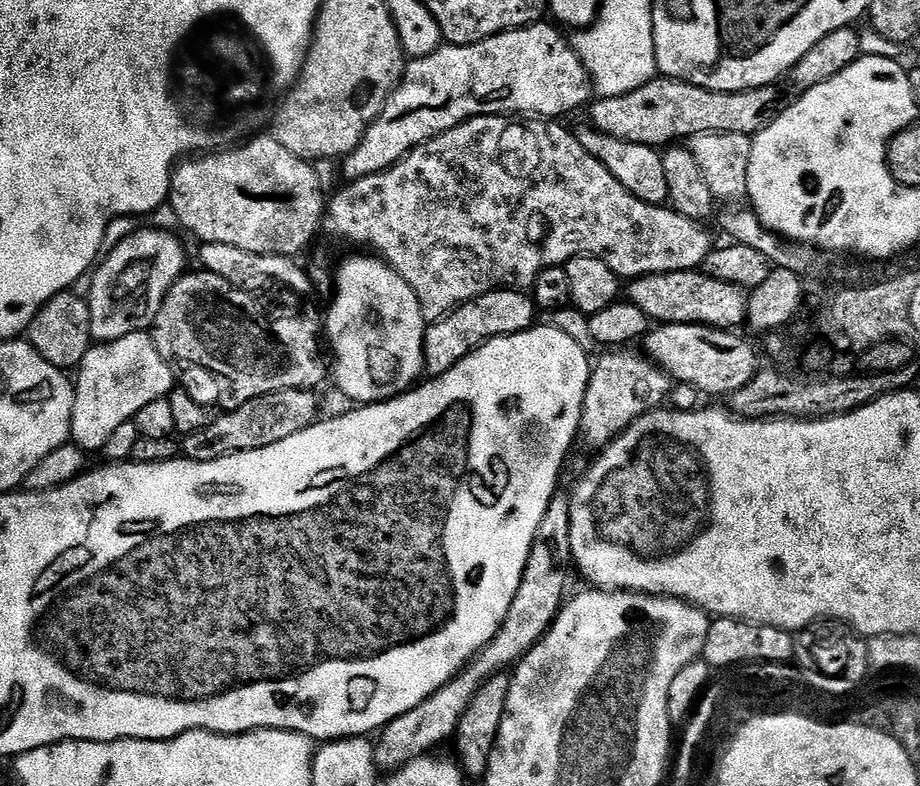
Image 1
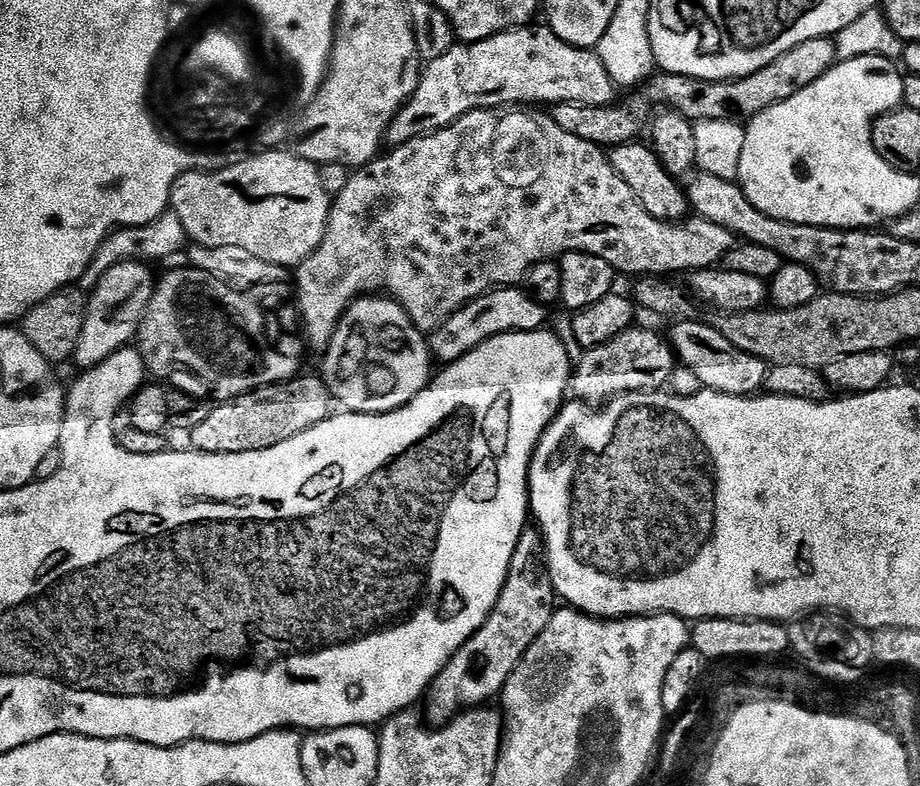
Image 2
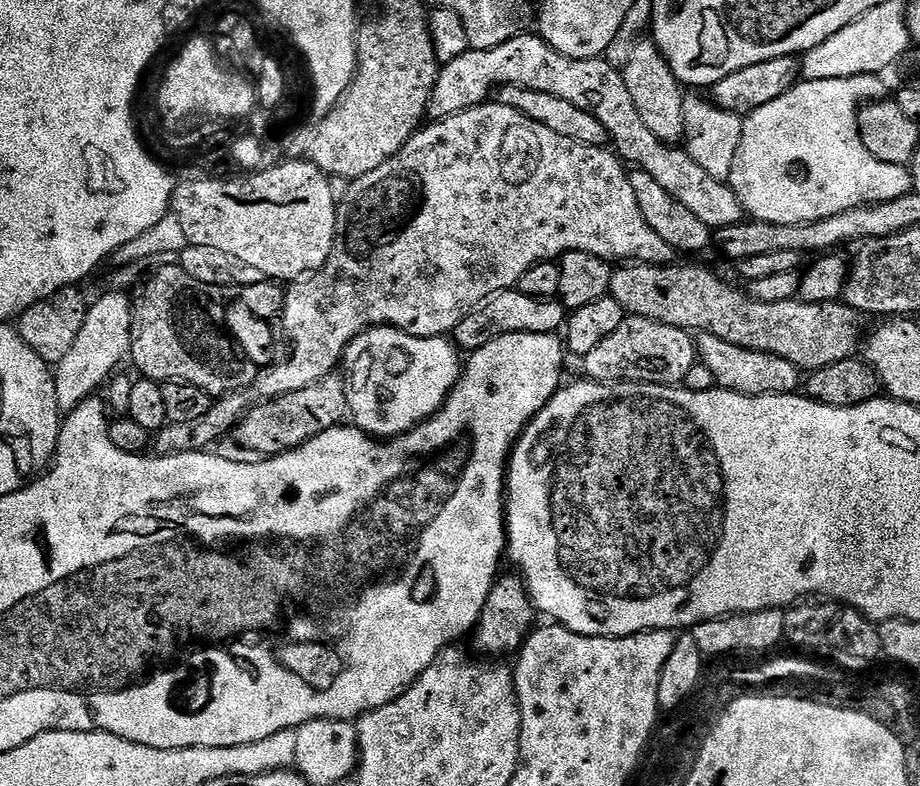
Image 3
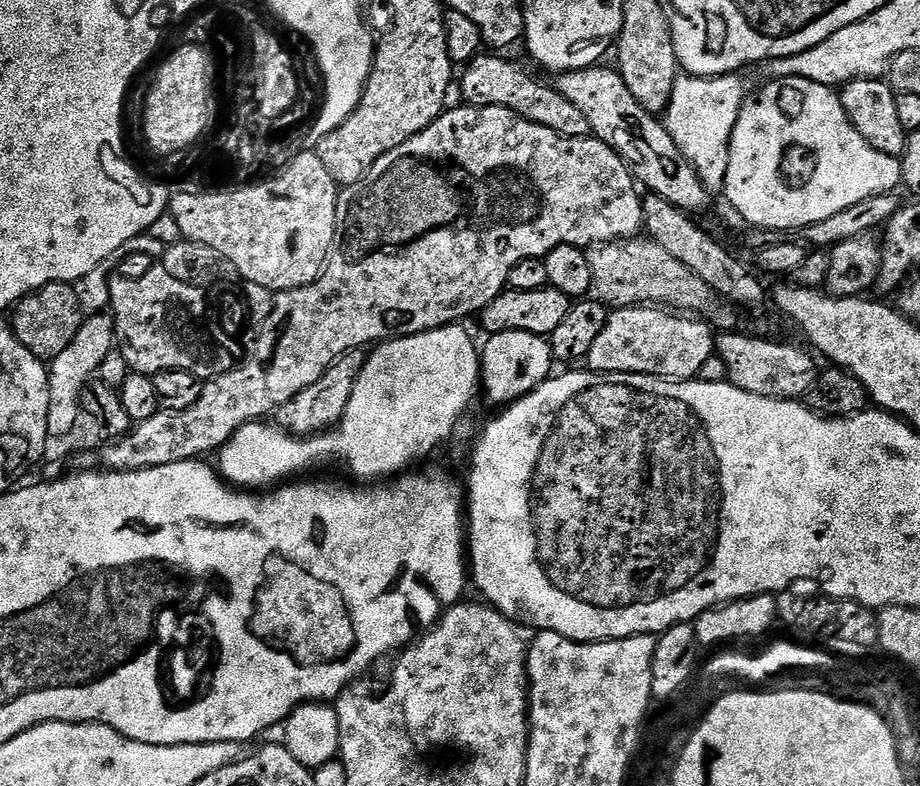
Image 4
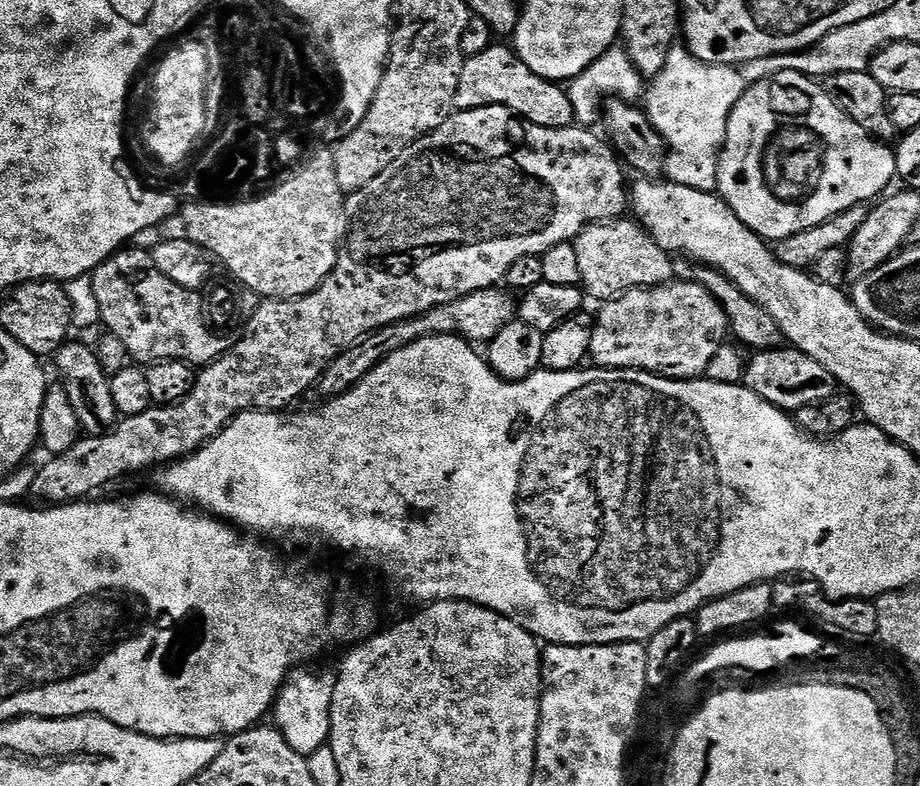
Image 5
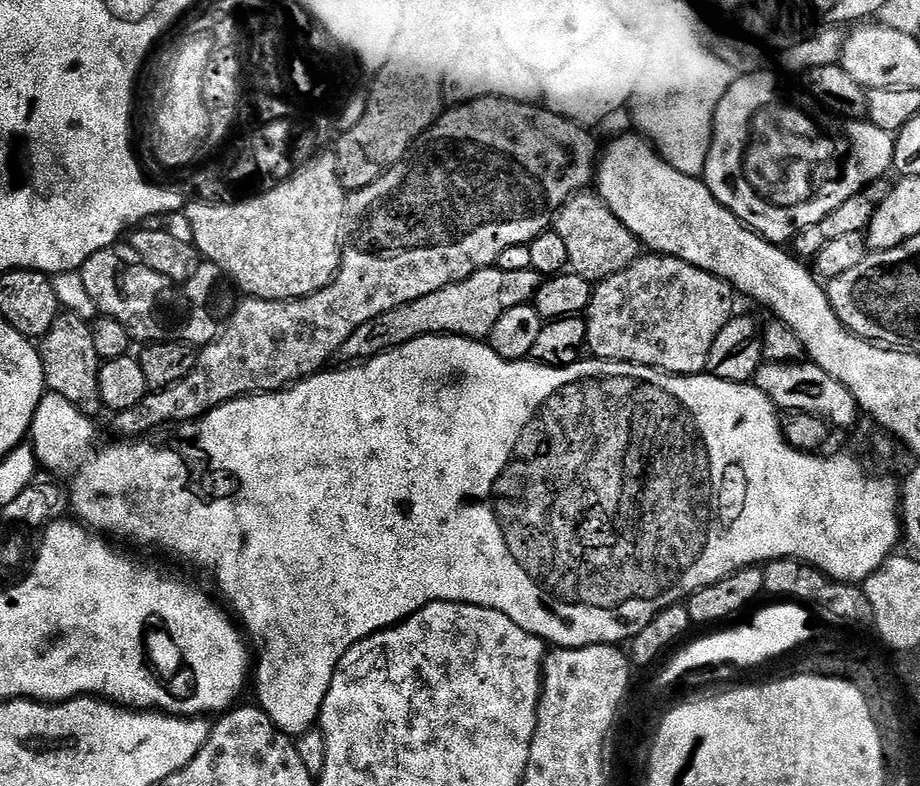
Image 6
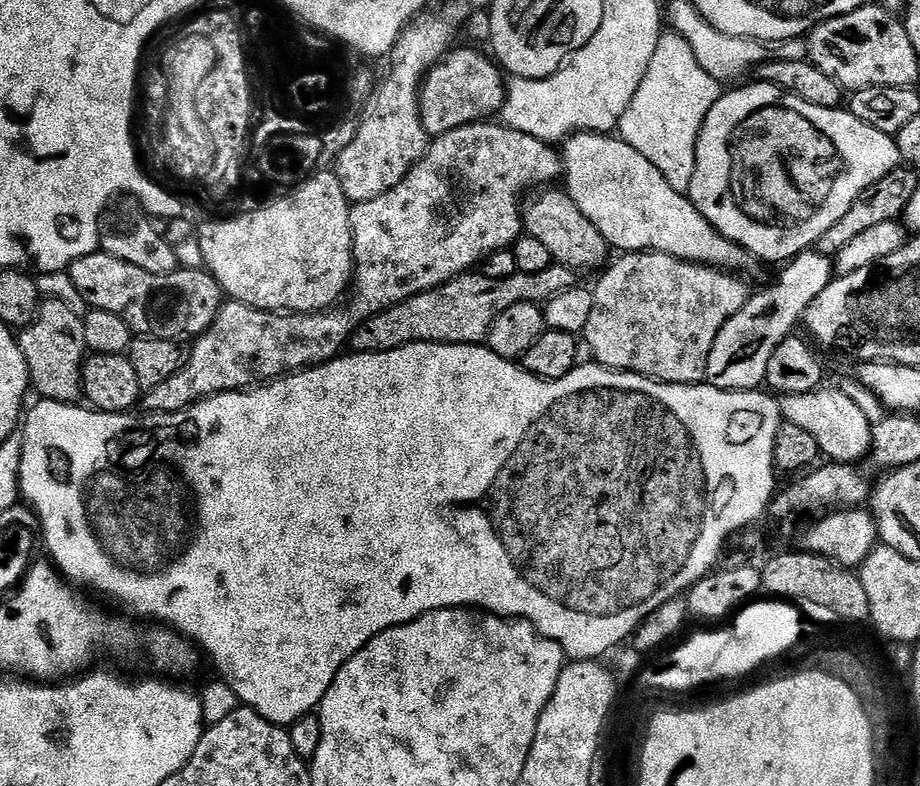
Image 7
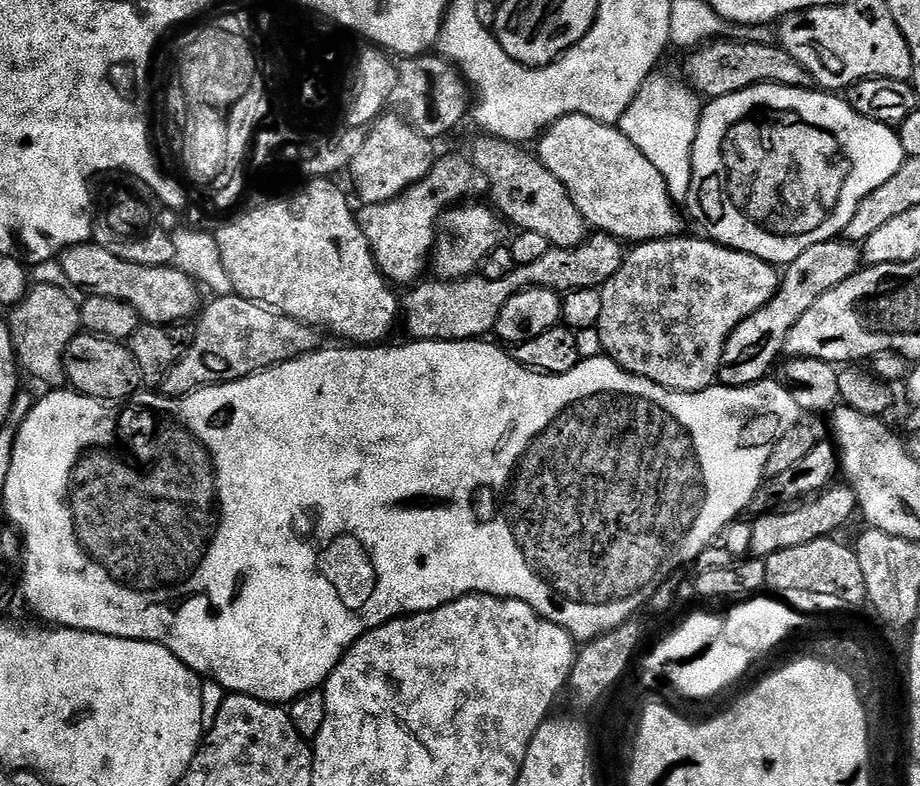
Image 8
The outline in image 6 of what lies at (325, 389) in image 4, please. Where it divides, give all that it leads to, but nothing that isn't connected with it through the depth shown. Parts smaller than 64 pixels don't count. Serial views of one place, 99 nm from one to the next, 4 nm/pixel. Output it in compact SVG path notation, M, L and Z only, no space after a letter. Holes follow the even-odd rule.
M496 266L484 268L468 280L398 306L398 310L390 310L366 322L366 326L358 326L358 330L354 330L354 334L350 334L340 347L339 355L360 356L356 358L380 356L423 336L465 336L468 340L487 341L494 326L498 326L498 318L518 306L535 301L541 283L541 276L531 270L508 273L501 272Z

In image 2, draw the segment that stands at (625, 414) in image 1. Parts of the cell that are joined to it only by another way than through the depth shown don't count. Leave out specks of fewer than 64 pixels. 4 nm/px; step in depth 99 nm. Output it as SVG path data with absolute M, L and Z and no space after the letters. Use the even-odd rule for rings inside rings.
M633 326L627 328L618 338L606 342L597 348L589 348L583 353L581 360L577 359L570 381L570 392L577 401L589 406L600 406L617 396L624 396L627 392L654 392L663 389L672 379L672 371L678 367L678 361L672 345L656 332L648 328Z

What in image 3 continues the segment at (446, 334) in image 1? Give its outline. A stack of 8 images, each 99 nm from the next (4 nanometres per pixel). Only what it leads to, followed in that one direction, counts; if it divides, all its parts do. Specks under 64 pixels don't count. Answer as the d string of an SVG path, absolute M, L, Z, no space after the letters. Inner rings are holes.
M509 290L487 296L477 308L470 310L470 314L466 314L466 318L462 318L462 322L458 322L454 333L454 343L457 349L471 354L482 346L486 346L494 338L511 332L556 334L563 329L565 323L566 309L559 299L526 298L526 294L519 290Z

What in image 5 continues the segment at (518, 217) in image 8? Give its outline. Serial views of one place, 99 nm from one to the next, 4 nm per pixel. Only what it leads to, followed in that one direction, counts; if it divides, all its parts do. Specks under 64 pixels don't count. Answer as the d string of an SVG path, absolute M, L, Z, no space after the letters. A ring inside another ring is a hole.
M617 218L602 224L589 224L577 234L574 243L580 284L596 302L607 302L632 288L656 288L660 284L673 283L673 257L662 250L662 246L658 246L658 242L654 242L654 238L635 219Z

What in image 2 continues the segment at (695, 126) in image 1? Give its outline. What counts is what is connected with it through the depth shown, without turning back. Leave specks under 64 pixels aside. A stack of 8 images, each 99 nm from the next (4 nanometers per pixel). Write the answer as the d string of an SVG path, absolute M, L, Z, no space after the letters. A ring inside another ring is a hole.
M826 36L810 38L810 42L802 42L794 46L794 50L786 50L786 54L774 58L770 66L762 66L762 70L744 76L741 80L699 80L661 71L643 85L640 91L644 92L632 94L637 96L630 97L628 104L613 102L606 106L586 106L578 102L562 102L551 105L550 115L554 122L558 122L558 126L562 126L562 130L567 130L578 138L586 138L586 142L594 142L599 148L611 150L623 144L631 144L639 137L636 135L639 134L640 127L644 124L644 115L651 110L652 104L661 104L658 105L661 109L679 112L691 122L747 122L770 110L770 106L786 102L786 98L794 98L798 90L818 82L818 78L822 78L822 74L826 74L836 63L838 57L835 39Z

